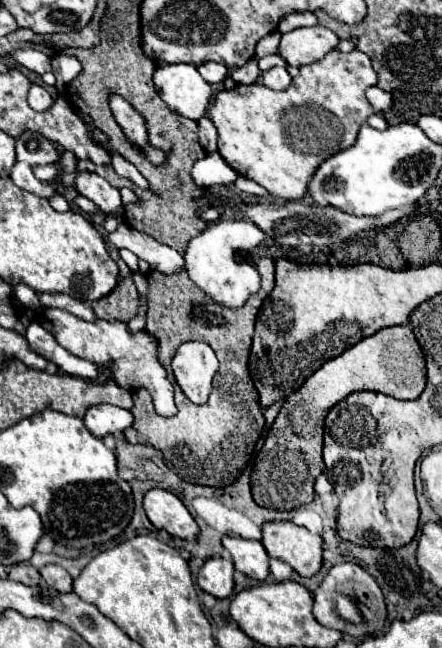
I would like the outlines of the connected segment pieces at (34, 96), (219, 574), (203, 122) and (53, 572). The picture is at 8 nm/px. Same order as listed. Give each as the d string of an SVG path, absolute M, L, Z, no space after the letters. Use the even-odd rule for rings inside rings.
M33 84L33 86L31 86L31 90L29 90L29 106L31 106L33 110L45 112L45 110L49 110L49 108L51 108L51 104L53 104L51 94L49 94L43 86Z
M221 556L209 558L197 574L197 584L203 592L215 598L227 598L233 592L233 562Z
M207 116L199 120L199 142L207 152L217 150L217 130Z
M47 564L47 566L39 568L39 574L47 586L53 586L59 592L71 592L73 590L73 578L67 574L67 570L63 570L57 564Z

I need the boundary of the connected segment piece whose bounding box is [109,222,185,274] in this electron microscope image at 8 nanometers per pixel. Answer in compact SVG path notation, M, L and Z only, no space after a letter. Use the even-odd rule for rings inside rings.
M121 222L119 228L113 234L109 234L109 240L113 242L113 246L127 248L137 258L145 260L153 272L177 274L177 272L181 272L185 268L185 260L177 250L173 250L167 244L157 242L149 234L133 230L125 222Z

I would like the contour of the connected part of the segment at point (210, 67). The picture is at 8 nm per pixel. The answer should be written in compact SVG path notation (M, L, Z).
M205 62L205 64L197 66L197 70L203 76L203 80L209 82L209 84L219 84L229 74L229 68L223 66L223 64L217 64L217 62Z

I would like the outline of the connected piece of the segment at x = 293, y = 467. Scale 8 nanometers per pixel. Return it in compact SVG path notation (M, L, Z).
M411 324L383 328L331 362L325 362L295 394L291 394L291 398L285 400L283 410L277 414L253 466L253 500L263 508L269 508L271 502L275 510L295 510L309 504L313 500L315 478L325 470L322 451L327 412L345 396L359 390L375 390L399 400L415 400L421 396L425 382L425 356Z

